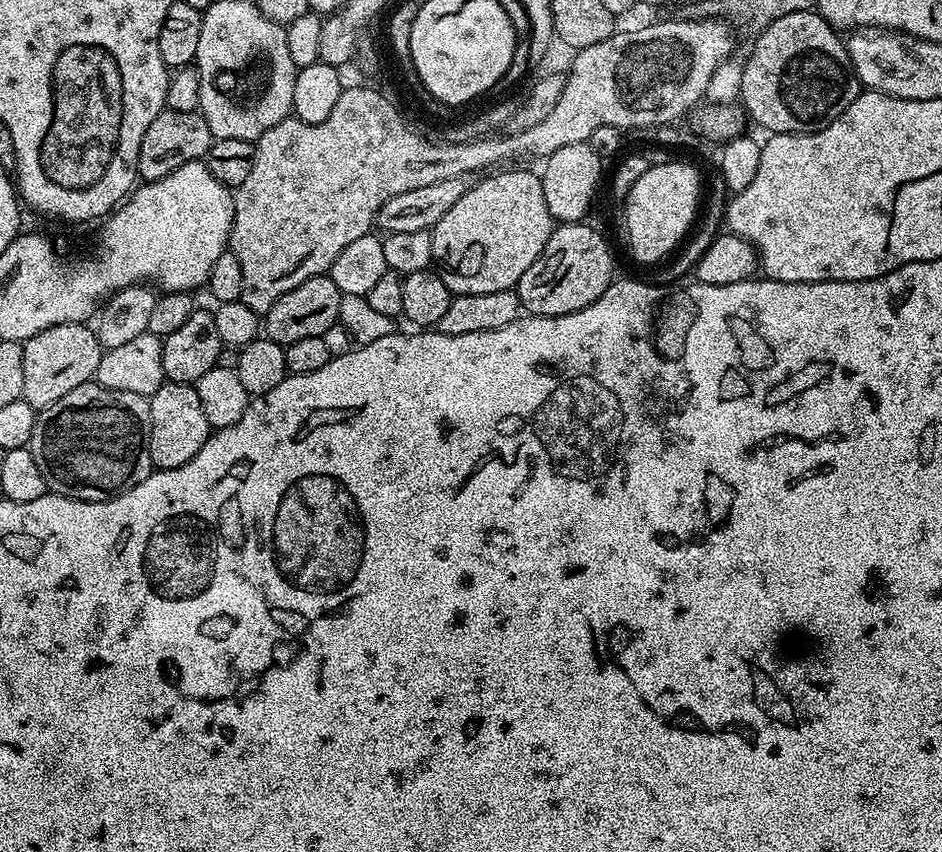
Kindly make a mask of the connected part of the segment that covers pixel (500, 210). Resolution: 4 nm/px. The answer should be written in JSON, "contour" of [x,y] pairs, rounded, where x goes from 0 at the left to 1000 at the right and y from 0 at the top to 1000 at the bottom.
{"contour":[[[531,202],[528,207],[506,210],[498,225],[490,228],[470,256],[458,269],[459,303],[469,331],[481,345],[524,345],[524,340],[545,340],[554,322],[567,312],[582,281],[586,278],[588,259],[575,228],[572,205],[565,202]]]}

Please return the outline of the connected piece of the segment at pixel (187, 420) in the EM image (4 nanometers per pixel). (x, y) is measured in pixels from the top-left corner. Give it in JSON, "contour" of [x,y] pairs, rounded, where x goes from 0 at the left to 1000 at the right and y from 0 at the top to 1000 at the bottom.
{"contour":[[[175,448],[157,471],[159,477],[159,538],[162,550],[188,549],[210,528],[221,516],[223,504],[219,495],[219,486],[214,486],[214,472],[210,472],[210,462],[203,451],[185,451]]]}

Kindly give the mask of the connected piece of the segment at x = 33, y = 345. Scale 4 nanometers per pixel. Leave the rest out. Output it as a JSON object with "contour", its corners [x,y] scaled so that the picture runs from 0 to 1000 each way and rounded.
{"contour":[[[92,379],[53,383],[24,400],[24,469],[39,481],[52,479],[62,467],[70,467],[79,453],[94,450],[104,434],[108,410],[101,388]]]}

